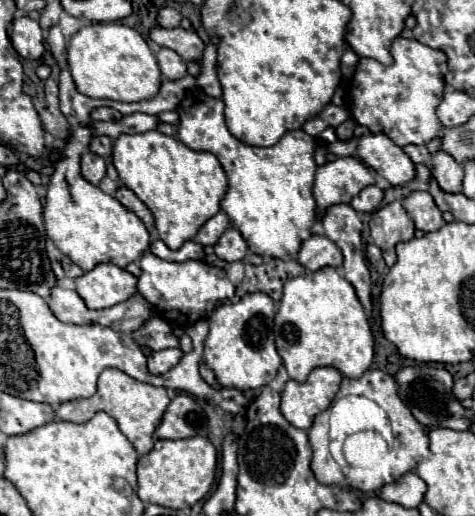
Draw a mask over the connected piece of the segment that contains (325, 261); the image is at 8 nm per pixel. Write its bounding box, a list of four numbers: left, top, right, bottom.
[298,235,342,271]

